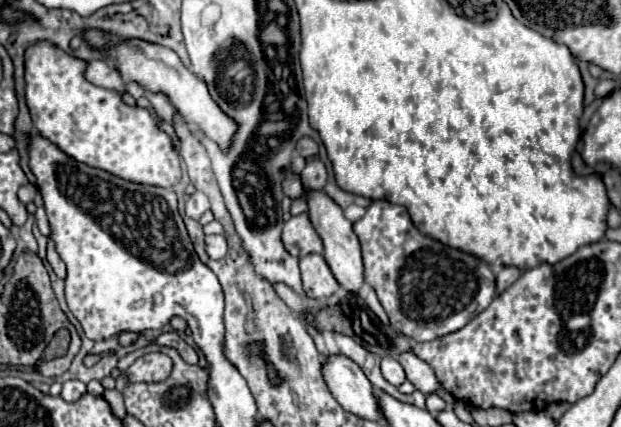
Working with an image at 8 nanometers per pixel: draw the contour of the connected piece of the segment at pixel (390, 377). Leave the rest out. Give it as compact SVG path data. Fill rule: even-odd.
M381 359L381 373L395 387L399 387L405 381L405 371L397 359Z

